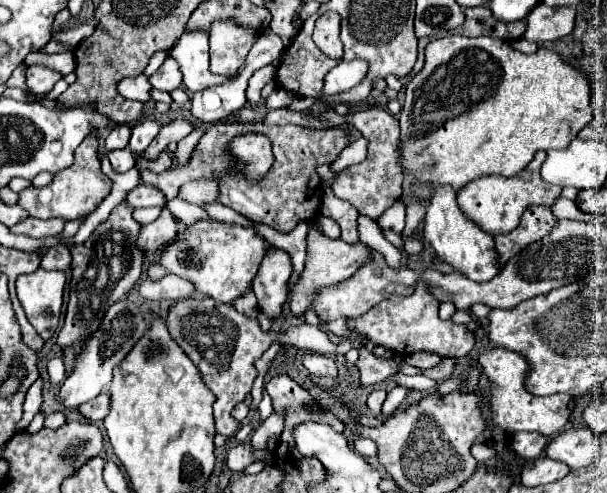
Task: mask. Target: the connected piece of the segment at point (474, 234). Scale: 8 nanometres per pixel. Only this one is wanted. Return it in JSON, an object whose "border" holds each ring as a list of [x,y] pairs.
{"border":[[[436,186],[434,198],[426,208],[424,240],[432,244],[440,262],[450,264],[456,272],[474,282],[488,282],[502,270],[502,266],[498,264],[498,252],[494,250],[494,238],[484,230],[478,230],[474,222],[468,222],[468,218],[460,212],[456,204],[456,194],[454,190],[450,190],[450,186]]]}

